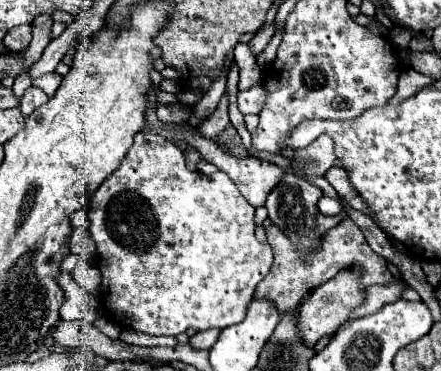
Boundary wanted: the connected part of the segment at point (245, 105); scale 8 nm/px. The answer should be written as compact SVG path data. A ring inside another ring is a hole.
M262 84L252 86L244 92L238 92L238 110L243 115L259 114L262 102L264 102L264 94L266 92L264 92Z

